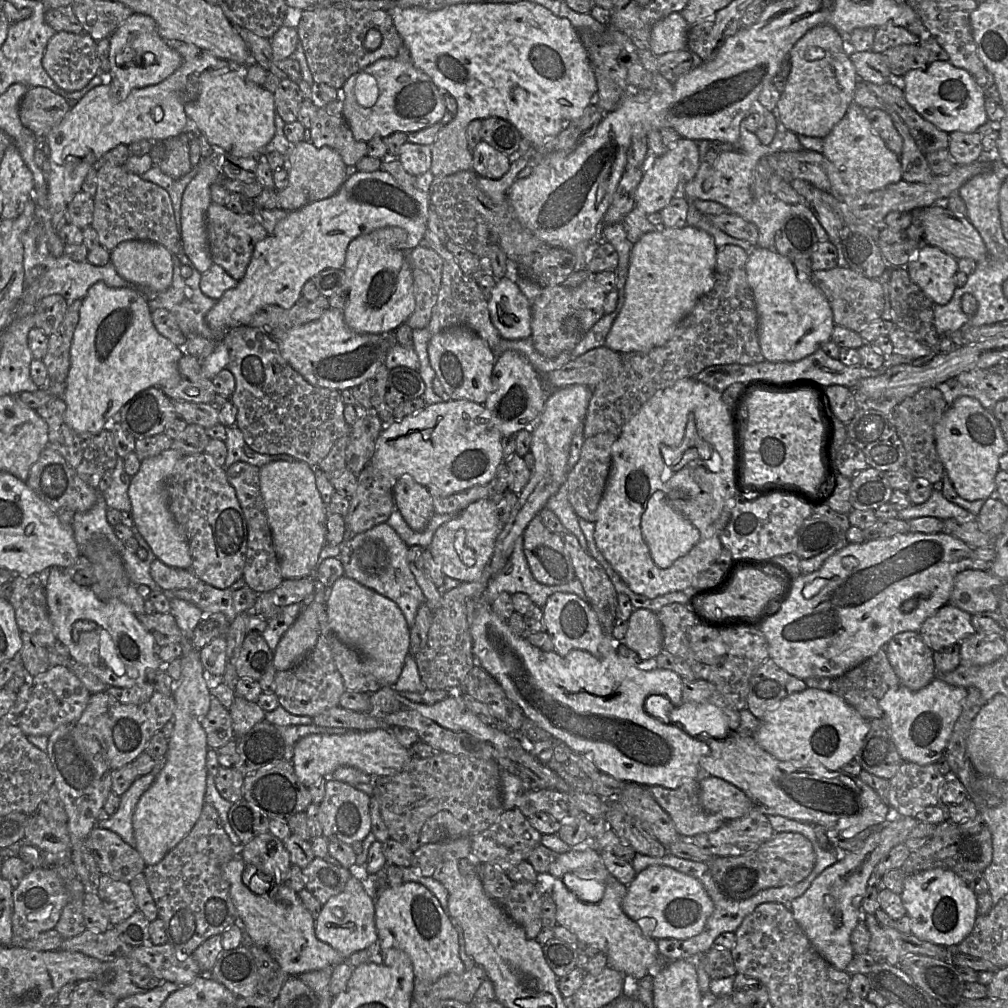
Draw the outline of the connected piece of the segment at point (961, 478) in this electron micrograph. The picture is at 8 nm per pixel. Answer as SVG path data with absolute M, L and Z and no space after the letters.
M959 397L935 425L934 435L937 454L957 494L968 501L997 498L995 476L1006 439L992 413L972 397Z

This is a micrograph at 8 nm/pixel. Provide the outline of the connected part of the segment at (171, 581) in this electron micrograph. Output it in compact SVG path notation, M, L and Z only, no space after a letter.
M152 560L150 574L162 590L190 590L205 585L190 569L169 567L160 560Z

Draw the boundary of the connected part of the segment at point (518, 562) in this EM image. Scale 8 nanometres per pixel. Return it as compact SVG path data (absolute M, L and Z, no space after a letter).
M522 537L516 540L508 562L489 582L486 589L488 603L491 604L502 592L511 595L525 593L534 606L540 608L543 608L547 599L557 592L572 593L581 599L586 599L583 587L577 578L556 586L547 586L538 582L532 575L525 557Z

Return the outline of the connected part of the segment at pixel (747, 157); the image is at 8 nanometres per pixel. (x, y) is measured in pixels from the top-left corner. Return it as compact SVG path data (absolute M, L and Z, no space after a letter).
M740 126L740 137L735 148L732 151L719 152L716 160L712 164L709 164L705 161L704 157L707 151L712 149L713 143L718 142L707 140L697 141L700 155L699 169L696 176L683 187L682 193L689 202L687 225L699 228L711 235L718 248L724 245L736 245L748 251L753 247L747 241L734 238L712 225L708 216L702 214L694 205L695 200L706 200L720 203L728 207L732 213L753 223L759 232L757 247L774 249L776 233L788 215L807 218L815 227L817 239L820 242L829 240L827 233L806 204L787 204L764 188L757 187L755 183L756 166L762 157L772 154L772 150L769 145L762 144L754 132L748 131L743 126Z

